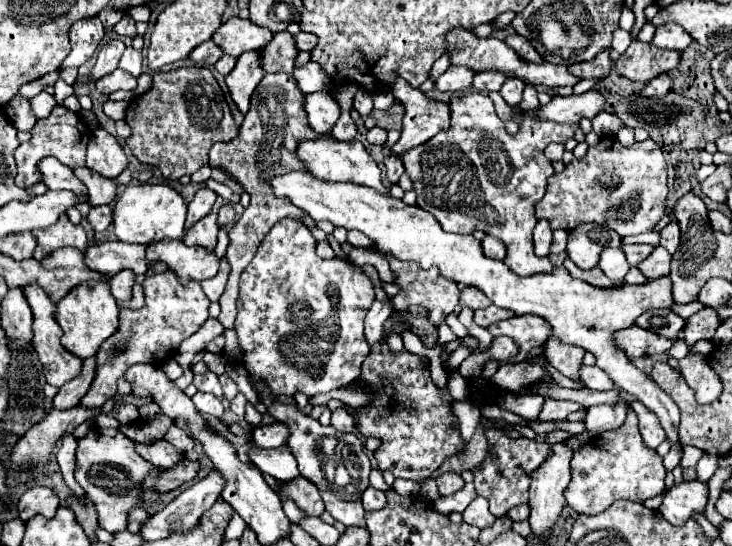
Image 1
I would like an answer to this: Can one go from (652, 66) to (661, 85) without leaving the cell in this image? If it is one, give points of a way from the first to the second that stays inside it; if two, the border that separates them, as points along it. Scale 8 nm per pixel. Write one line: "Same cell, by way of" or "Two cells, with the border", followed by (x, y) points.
Two cells, with the border (642, 85), (648, 84), (650, 81), (652, 81), (652, 79), (658, 77), (658, 75), (669, 74)

